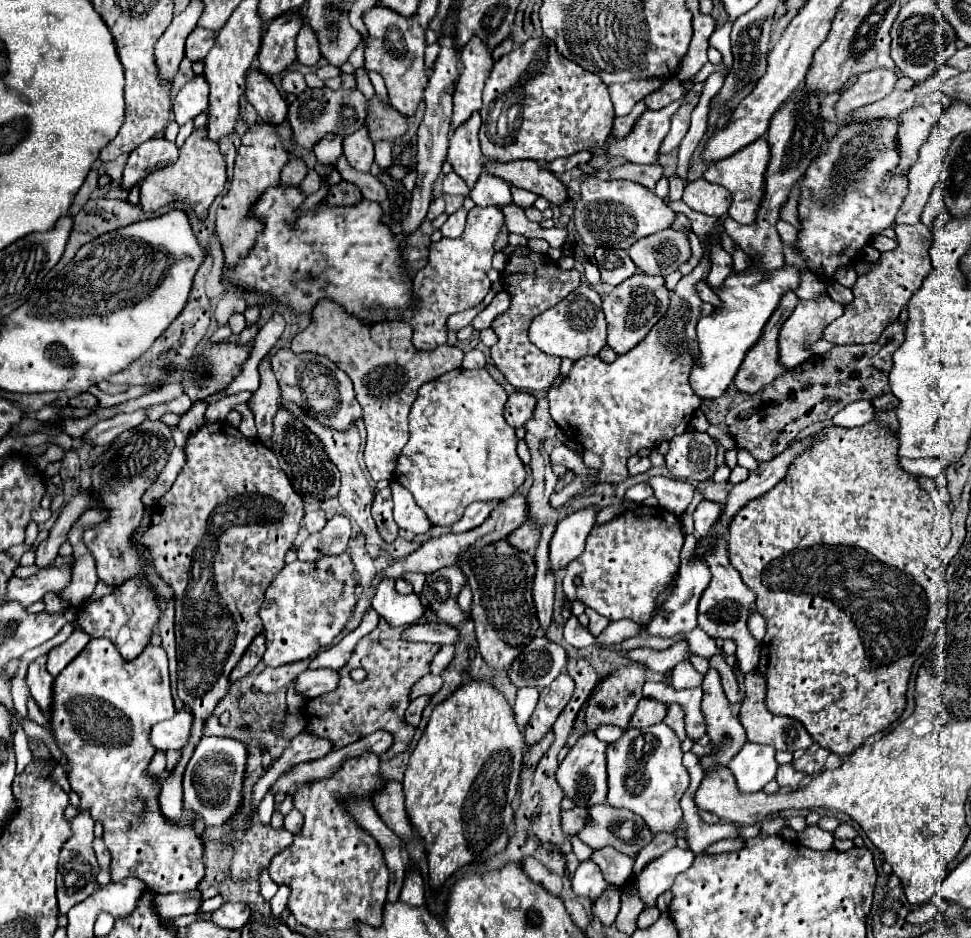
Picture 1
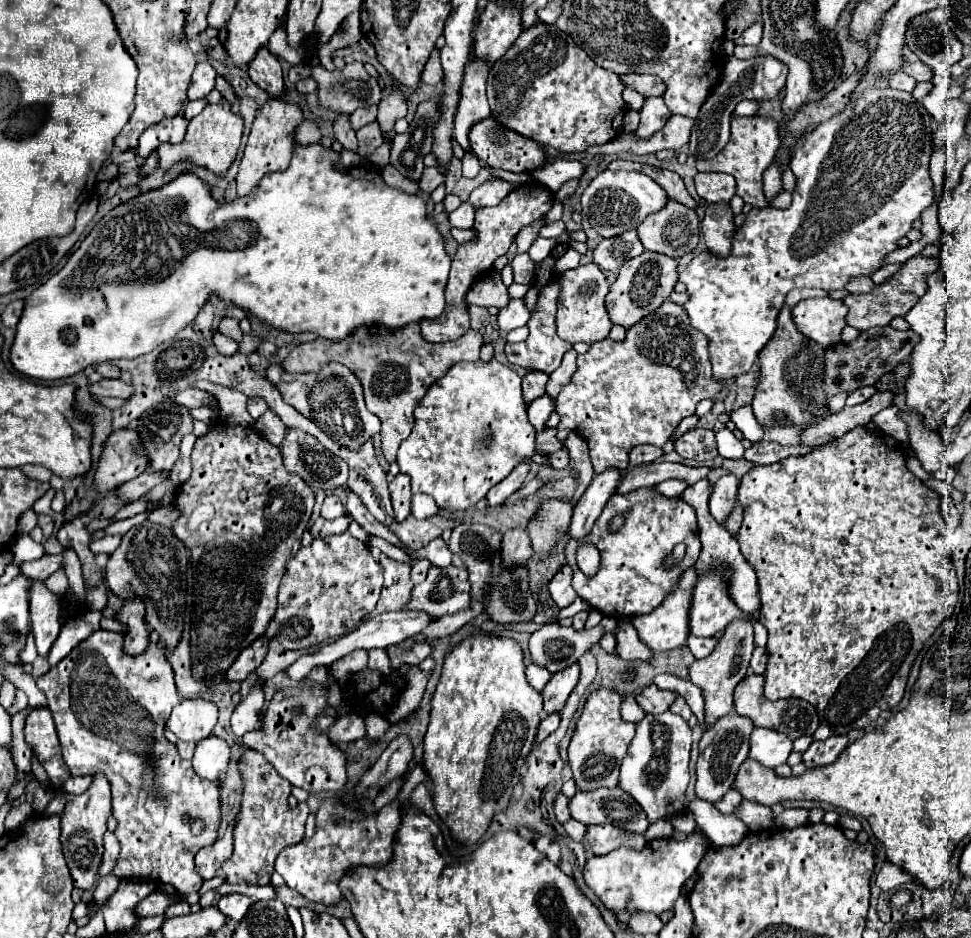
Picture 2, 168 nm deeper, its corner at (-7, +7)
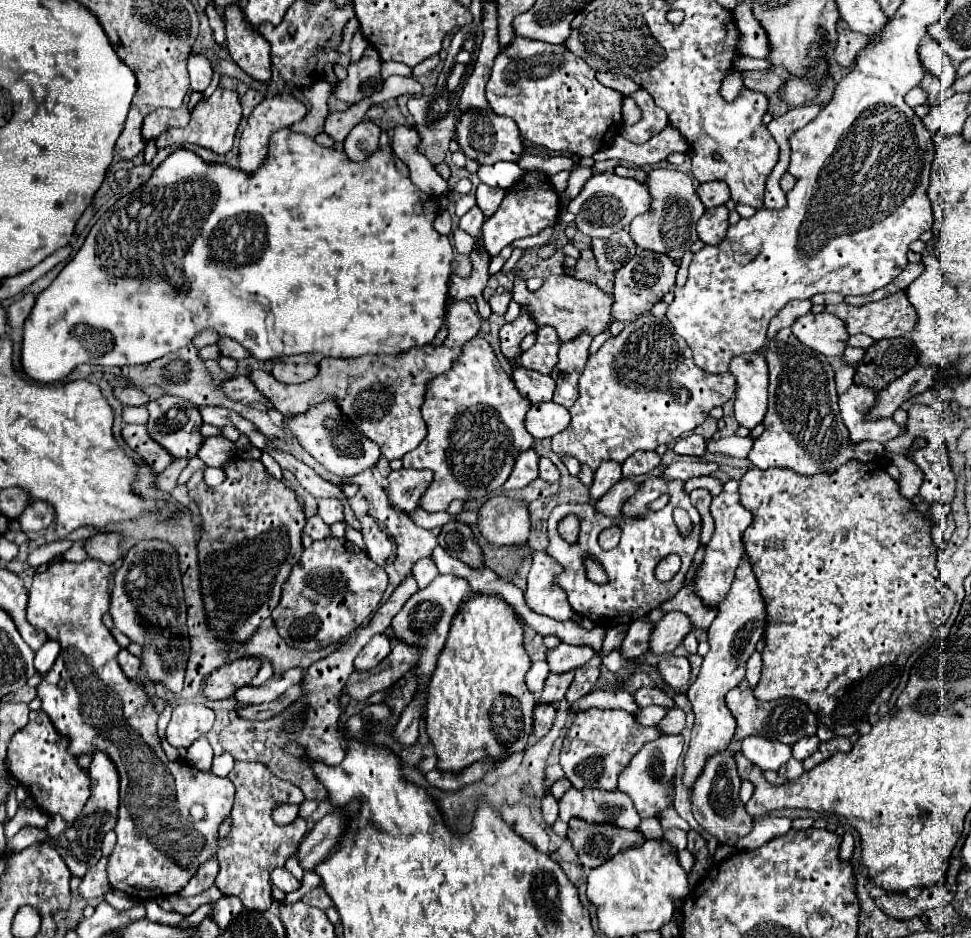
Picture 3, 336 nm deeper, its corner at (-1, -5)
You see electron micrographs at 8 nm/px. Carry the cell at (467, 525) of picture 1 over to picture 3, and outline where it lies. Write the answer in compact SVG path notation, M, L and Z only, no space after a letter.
M530 449L530 453L520 453L516 465L504 483L504 489L522 489L538 477L538 455Z

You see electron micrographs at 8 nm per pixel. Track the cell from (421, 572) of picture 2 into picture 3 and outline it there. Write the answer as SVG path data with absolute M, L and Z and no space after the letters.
M430 557L420 559L414 565L414 571L412 571L412 577L418 583L418 589L424 589L436 575L438 575L438 571L436 571L436 565L434 565L434 561Z

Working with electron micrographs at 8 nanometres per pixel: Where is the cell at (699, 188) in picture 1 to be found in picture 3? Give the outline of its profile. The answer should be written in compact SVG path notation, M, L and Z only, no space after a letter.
M712 181L712 183L702 183L698 189L696 189L700 201L710 209L710 207L718 207L718 205L724 205L728 199L730 199L730 189L720 183L720 181Z

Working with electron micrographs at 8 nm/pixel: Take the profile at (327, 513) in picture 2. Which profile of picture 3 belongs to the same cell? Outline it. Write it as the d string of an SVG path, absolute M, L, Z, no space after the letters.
M320 499L318 503L318 515L326 525L334 525L344 519L342 515L342 505L338 499Z

